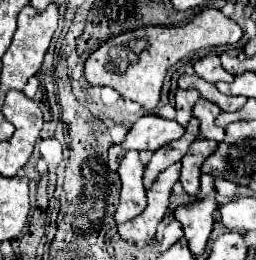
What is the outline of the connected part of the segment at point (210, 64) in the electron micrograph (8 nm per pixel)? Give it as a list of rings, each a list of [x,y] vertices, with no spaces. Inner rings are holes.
[[[207,55],[203,59],[197,59],[197,63],[193,65],[195,67],[195,73],[209,81],[209,83],[217,83],[217,81],[231,81],[233,75],[227,73],[223,67],[221,67],[221,61],[217,55]]]

